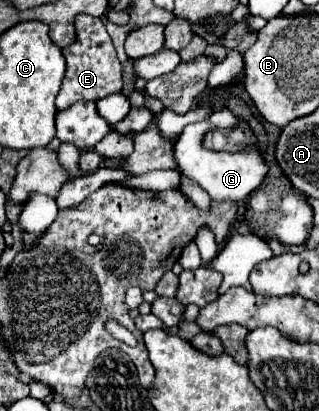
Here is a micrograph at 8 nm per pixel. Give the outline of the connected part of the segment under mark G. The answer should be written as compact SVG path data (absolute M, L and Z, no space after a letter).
M221 108L221 110L215 110L207 122L189 124L173 146L173 156L175 156L175 162L177 162L177 170L185 178L189 178L191 182L199 184L211 196L211 200L215 200L215 202L225 202L225 200L243 202L261 184L263 176L267 174L267 164L263 162L257 148L245 150L241 154L237 154L237 152L235 154L233 152L211 152L211 150L203 148L203 144L201 144L203 134L207 130L211 130L211 126L231 128L231 126L235 126L235 116L231 114L229 108Z

